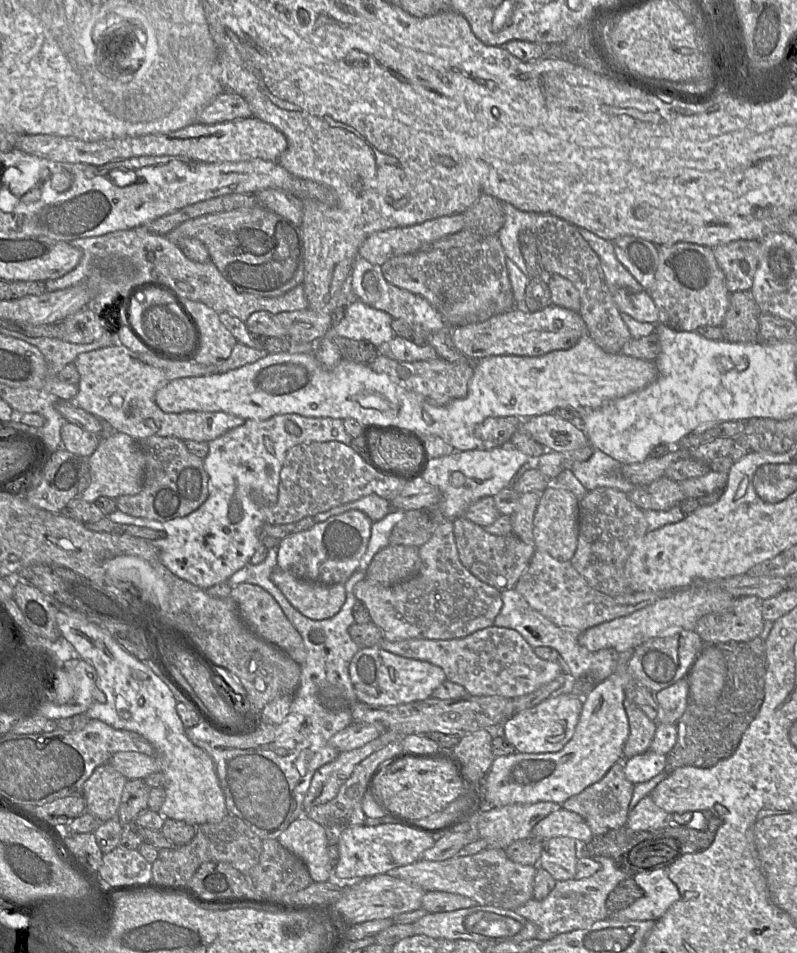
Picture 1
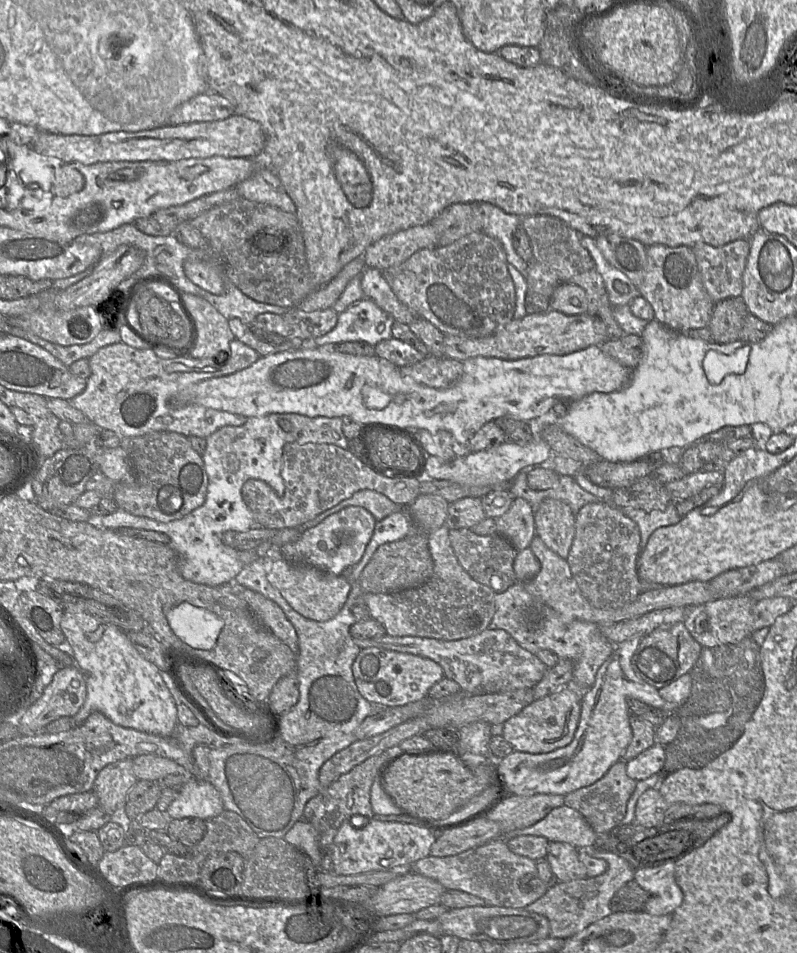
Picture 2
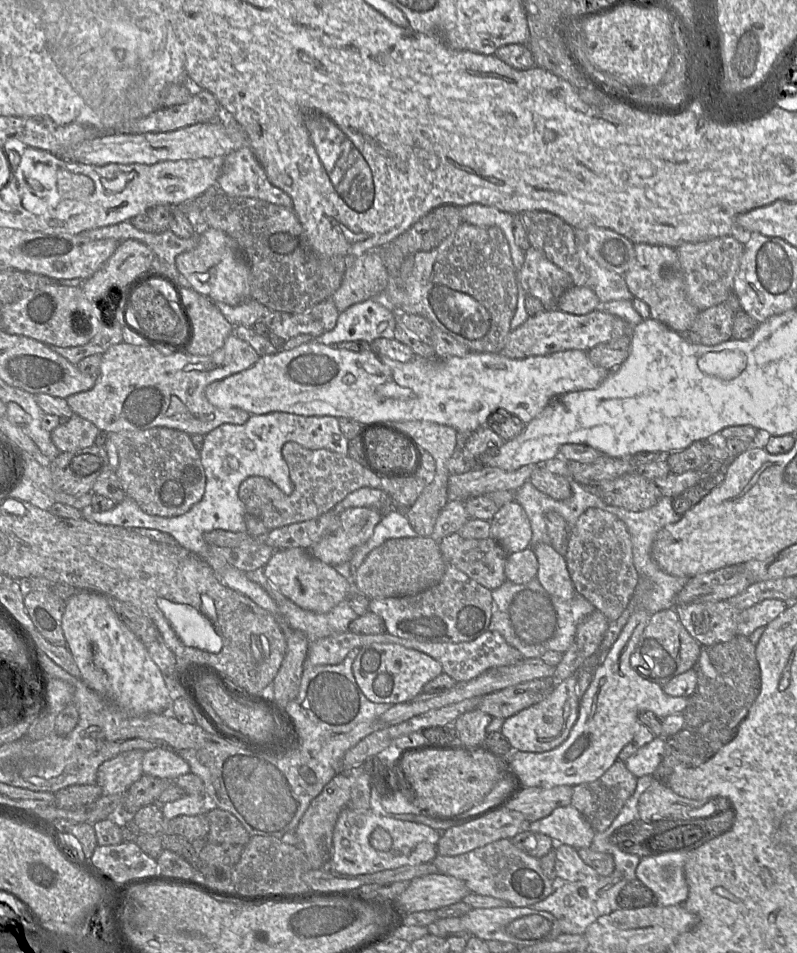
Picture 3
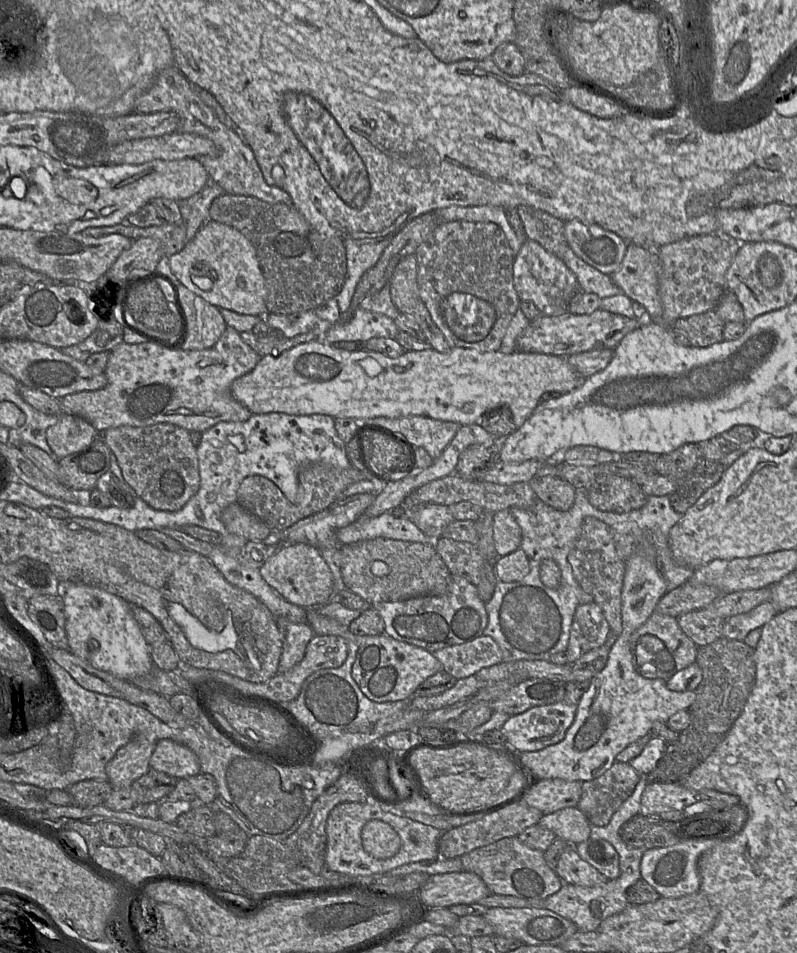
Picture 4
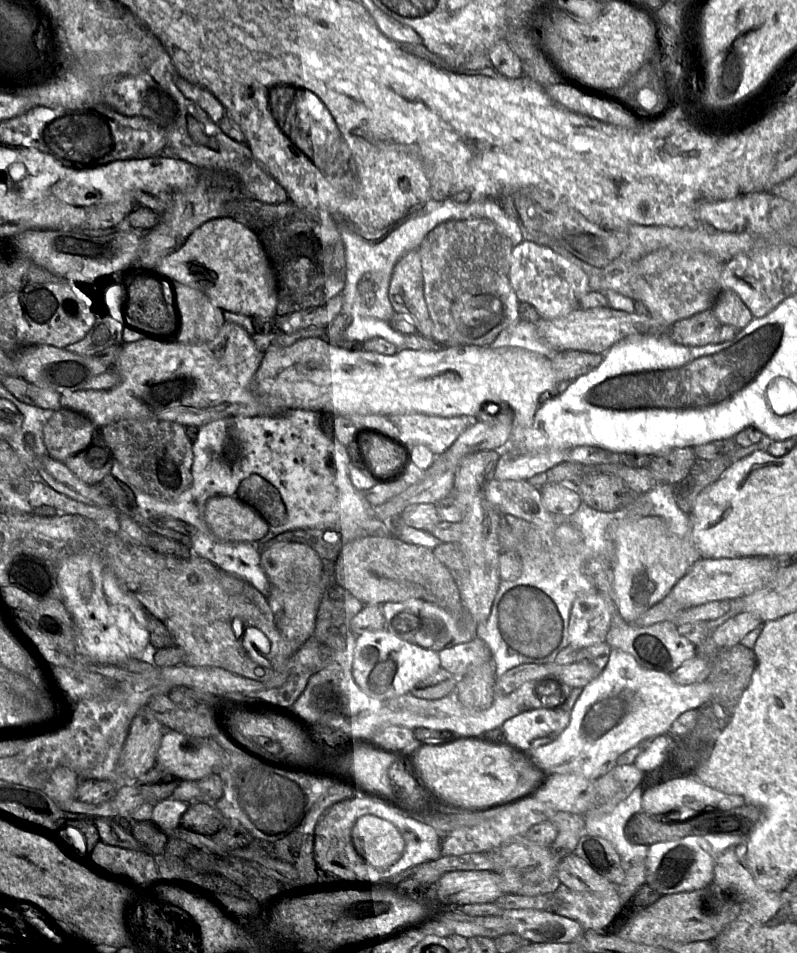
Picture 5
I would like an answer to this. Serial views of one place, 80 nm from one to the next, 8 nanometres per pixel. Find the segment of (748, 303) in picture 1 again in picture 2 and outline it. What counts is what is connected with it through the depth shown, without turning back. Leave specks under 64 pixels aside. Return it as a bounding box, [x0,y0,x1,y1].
[708,297,748,343]

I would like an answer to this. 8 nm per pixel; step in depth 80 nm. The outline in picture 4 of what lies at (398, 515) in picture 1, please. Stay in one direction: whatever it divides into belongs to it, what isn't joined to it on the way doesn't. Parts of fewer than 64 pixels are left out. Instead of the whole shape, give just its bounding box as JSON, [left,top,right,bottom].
[337,511,435,545]

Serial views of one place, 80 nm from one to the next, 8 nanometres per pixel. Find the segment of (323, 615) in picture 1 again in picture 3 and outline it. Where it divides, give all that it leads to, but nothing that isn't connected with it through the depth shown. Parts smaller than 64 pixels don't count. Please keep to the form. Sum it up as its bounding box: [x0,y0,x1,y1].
[264,548,354,613]

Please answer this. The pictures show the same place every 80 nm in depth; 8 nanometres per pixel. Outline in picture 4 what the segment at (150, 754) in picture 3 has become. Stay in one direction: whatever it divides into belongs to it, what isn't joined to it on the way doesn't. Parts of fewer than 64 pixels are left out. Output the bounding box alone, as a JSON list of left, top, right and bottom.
[150,739,201,779]

